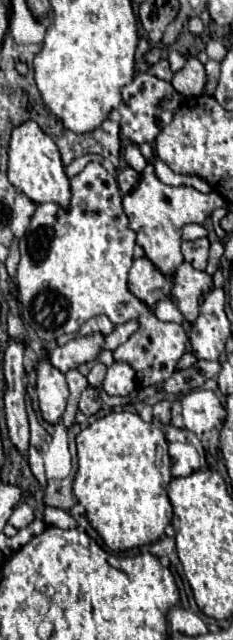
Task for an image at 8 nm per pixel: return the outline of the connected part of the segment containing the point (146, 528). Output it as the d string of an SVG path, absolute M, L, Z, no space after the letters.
M114 410L80 430L80 434L76 436L76 446L78 470L74 478L74 494L86 508L86 518L100 534L104 544L114 552L122 552L160 540L166 524L172 520L172 504L166 494L166 486L172 480L172 462L168 456L168 440L164 430L152 422L144 422L134 412Z

